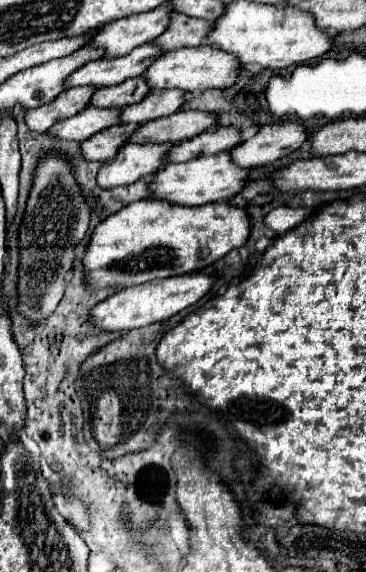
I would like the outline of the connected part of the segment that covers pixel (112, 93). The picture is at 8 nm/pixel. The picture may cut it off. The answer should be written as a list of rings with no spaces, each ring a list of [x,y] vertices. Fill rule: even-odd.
[[[132,78],[132,80],[124,80],[122,84],[116,84],[116,86],[98,88],[94,92],[94,96],[90,98],[88,106],[122,108],[132,102],[140,102],[146,96],[146,92],[150,92],[150,88],[146,86],[144,78]]]

